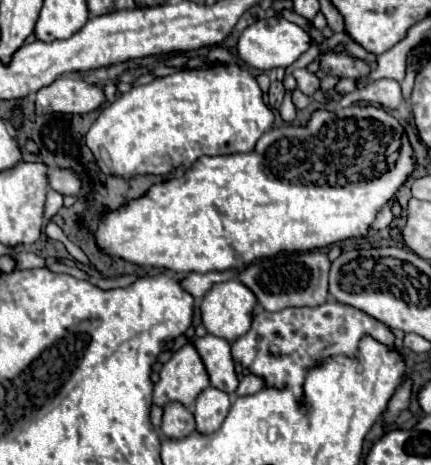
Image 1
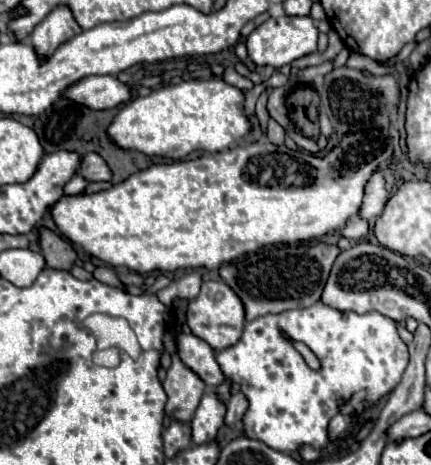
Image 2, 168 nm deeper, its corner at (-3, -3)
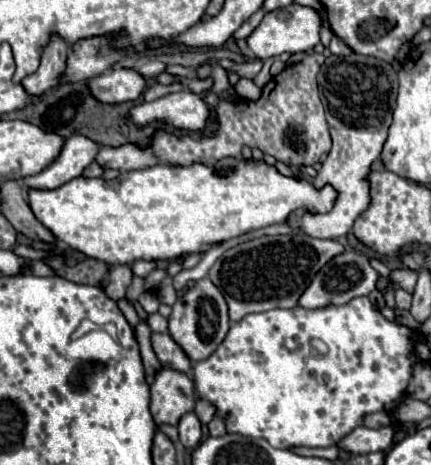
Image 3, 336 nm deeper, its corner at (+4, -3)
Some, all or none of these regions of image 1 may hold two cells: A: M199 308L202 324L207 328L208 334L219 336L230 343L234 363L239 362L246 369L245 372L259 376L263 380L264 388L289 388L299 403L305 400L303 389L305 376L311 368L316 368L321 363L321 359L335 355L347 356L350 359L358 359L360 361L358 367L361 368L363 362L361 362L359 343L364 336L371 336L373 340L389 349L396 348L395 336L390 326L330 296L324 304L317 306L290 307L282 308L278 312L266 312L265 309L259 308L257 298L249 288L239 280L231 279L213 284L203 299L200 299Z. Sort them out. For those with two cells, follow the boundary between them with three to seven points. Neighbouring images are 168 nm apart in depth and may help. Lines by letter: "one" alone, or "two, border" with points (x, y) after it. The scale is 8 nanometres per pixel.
A: two, border (258, 307), (253, 312), (248, 330), (230, 343)

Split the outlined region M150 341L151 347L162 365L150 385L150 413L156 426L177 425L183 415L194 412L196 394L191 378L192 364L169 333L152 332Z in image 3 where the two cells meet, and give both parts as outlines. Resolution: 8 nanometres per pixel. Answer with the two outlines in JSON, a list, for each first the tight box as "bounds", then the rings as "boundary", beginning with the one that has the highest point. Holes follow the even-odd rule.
[{"bounds":[151,333,192,373],"boundary":[[[151,333],[151,347],[161,362],[162,368],[172,368],[183,373],[191,373],[192,364],[185,352],[173,341],[169,333]]]},{"bounds":[150,368,195,426],"boundary":[[[161,368],[150,385],[150,413],[156,426],[177,425],[183,415],[194,412],[195,388],[191,373]]]}]

